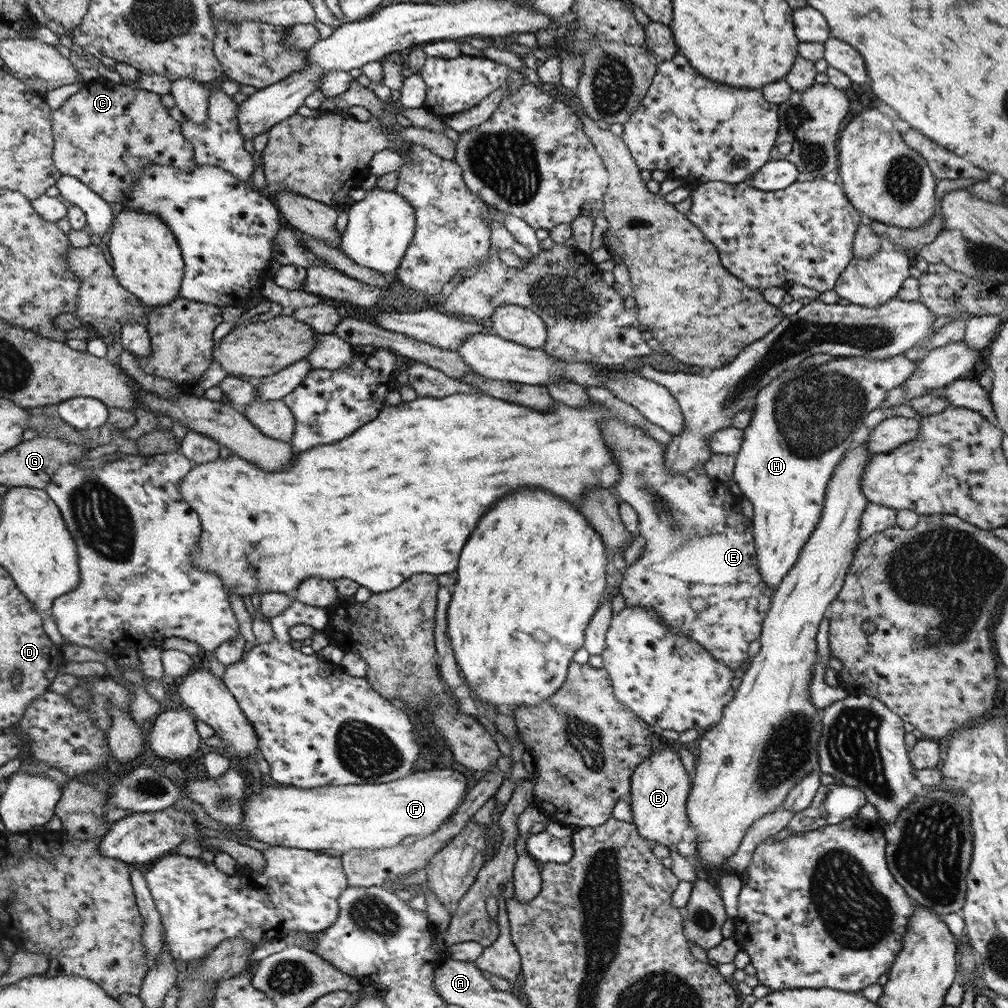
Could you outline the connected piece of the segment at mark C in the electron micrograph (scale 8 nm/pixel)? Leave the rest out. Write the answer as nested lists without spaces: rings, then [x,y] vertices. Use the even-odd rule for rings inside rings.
[[[100,77],[95,82],[84,84],[80,91],[72,95],[52,117],[52,134],[54,134],[55,165],[65,176],[72,176],[80,183],[86,183],[96,194],[108,202],[122,202],[126,194],[133,191],[136,182],[143,177],[144,170],[152,165],[175,166],[190,172],[194,169],[195,151],[191,141],[182,133],[179,122],[170,117],[162,105],[160,95],[126,86],[114,84]]]

